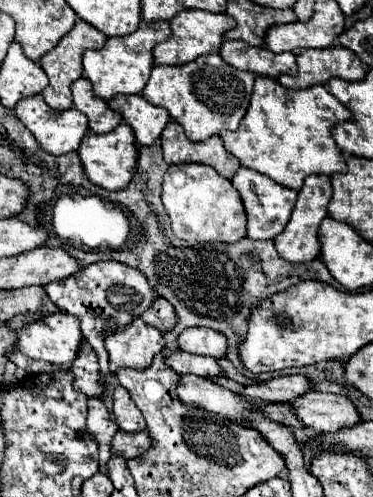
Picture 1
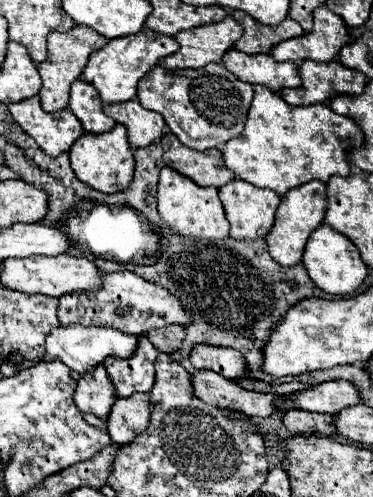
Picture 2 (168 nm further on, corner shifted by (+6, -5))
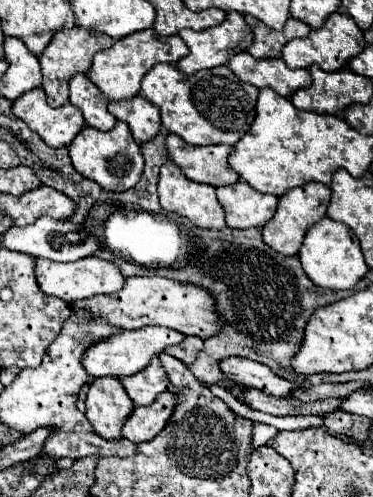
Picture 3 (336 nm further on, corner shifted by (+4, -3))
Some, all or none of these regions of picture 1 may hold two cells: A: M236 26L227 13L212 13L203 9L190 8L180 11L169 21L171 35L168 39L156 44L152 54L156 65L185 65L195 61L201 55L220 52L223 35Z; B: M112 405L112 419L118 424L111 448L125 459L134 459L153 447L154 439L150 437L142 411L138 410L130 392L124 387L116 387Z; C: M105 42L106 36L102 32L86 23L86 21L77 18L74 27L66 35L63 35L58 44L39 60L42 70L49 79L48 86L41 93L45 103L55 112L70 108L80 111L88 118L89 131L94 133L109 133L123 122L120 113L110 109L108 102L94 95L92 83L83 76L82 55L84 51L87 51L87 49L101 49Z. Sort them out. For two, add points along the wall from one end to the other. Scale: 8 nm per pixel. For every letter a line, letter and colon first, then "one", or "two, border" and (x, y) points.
A: one
B: two, border (118, 428), (129, 432), (146, 428)
C: two, border (83, 76), (78, 78), (70, 87), (73, 107)

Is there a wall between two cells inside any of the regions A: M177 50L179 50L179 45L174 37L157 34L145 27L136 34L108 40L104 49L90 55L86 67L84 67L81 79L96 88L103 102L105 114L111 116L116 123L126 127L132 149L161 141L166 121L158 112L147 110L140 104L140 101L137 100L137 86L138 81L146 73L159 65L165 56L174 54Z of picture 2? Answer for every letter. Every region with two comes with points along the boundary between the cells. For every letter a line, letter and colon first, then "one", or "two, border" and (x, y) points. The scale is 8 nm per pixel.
A: two, border (136, 99), (119, 101), (103, 103)

